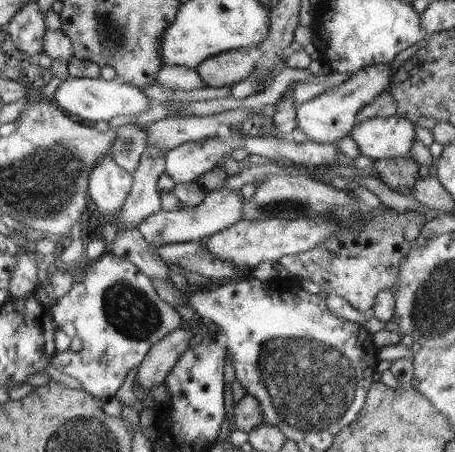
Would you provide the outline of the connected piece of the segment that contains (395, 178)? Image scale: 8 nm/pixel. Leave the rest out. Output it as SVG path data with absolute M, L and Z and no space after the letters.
M410 158L376 160L375 165L379 178L394 192L410 195L411 189L420 179L418 165Z

